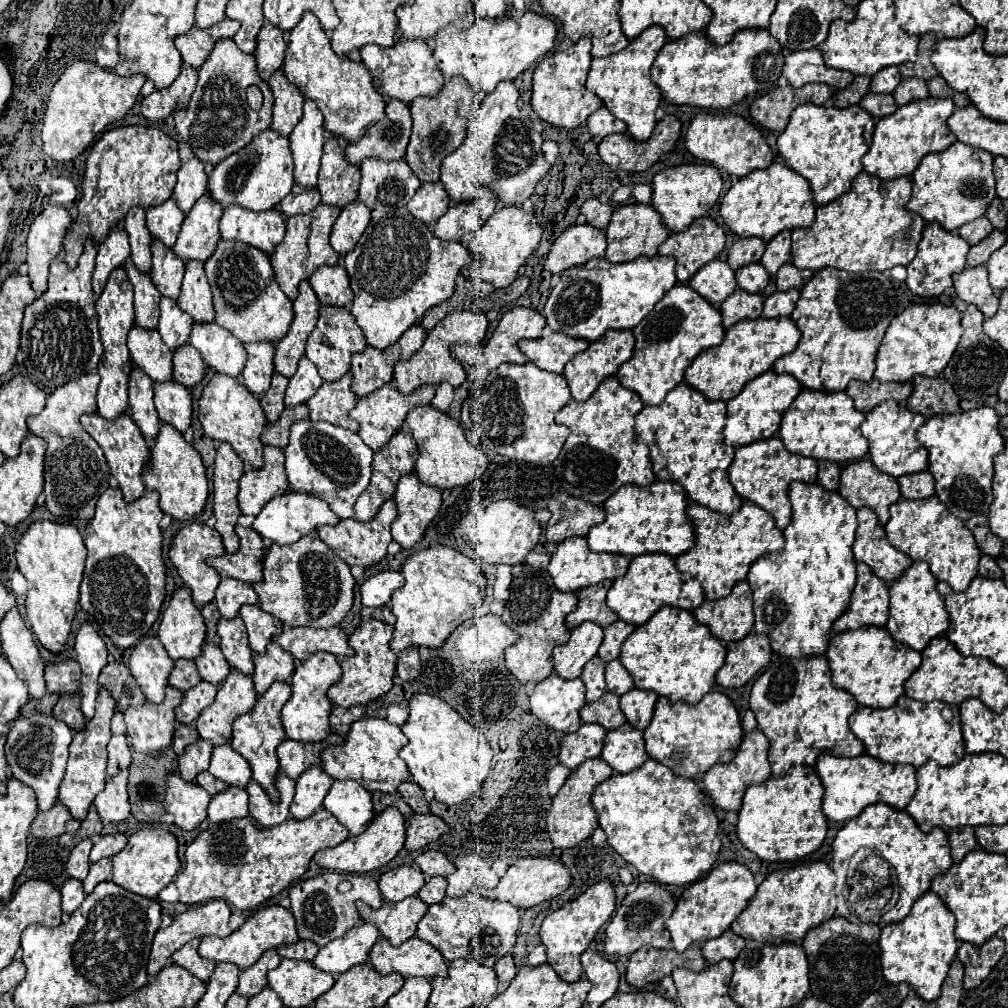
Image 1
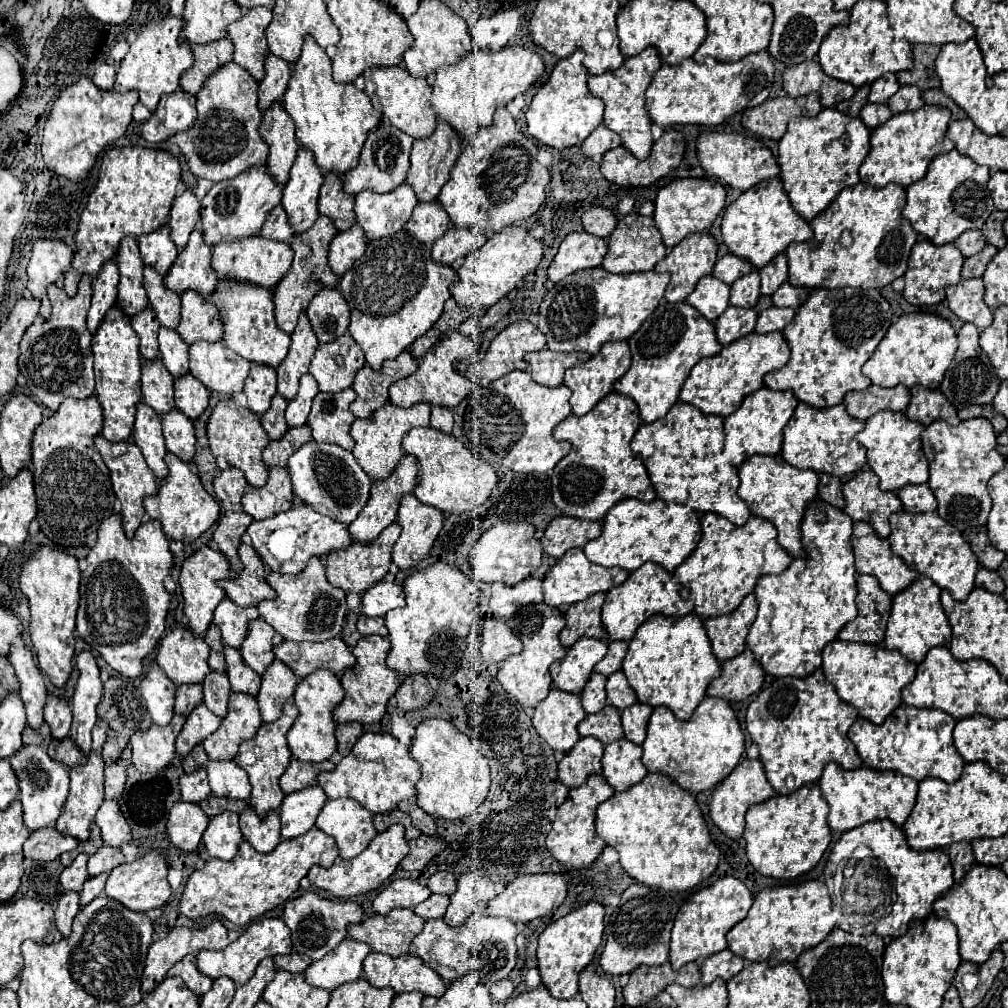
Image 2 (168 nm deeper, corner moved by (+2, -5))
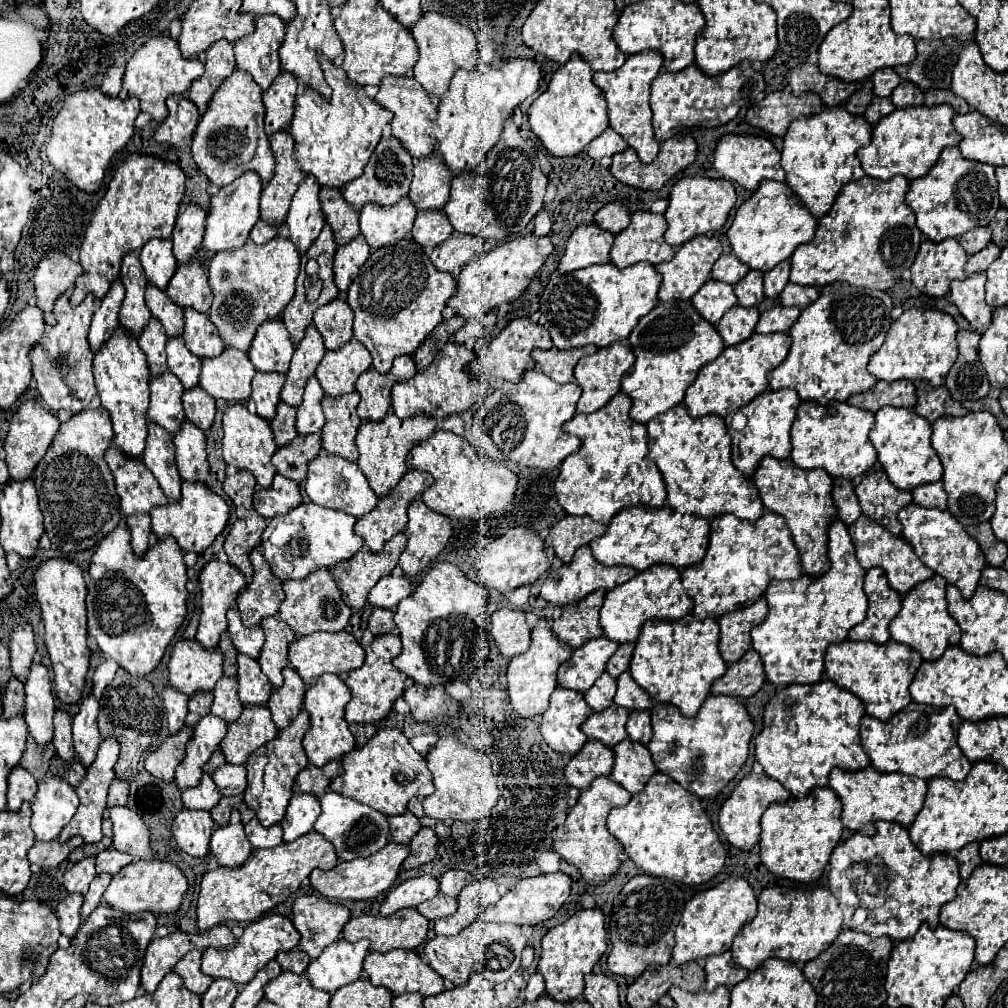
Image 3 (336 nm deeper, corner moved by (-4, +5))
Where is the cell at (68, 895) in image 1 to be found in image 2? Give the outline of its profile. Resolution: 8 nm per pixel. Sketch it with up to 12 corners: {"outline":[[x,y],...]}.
{"outline":[[65,893],[55,909],[55,925],[69,937],[71,921],[79,911],[79,895]]}

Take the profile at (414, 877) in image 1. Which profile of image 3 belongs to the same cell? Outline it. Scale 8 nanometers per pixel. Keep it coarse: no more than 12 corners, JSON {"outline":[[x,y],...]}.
{"outline":[[413,877],[389,891],[381,915],[391,915],[439,893],[433,877]]}

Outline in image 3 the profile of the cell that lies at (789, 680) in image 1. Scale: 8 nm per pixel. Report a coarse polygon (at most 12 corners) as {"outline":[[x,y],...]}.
{"outline":[[831,679],[767,701],[755,757],[793,797],[869,765]]}

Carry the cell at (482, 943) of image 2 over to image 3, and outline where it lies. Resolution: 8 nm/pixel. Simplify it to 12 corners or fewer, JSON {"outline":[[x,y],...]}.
{"outline":[[475,919],[425,943],[429,965],[453,985],[477,969],[515,971],[517,925]]}

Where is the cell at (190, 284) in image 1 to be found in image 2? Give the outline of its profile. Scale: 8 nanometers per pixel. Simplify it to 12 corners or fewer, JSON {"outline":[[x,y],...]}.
{"outline":[[183,293],[177,333],[187,345],[221,341],[217,307]]}

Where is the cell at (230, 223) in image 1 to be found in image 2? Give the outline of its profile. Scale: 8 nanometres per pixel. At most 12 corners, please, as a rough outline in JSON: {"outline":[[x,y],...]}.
{"outline":[[247,237],[213,247],[217,279],[273,291],[291,269],[287,243]]}

